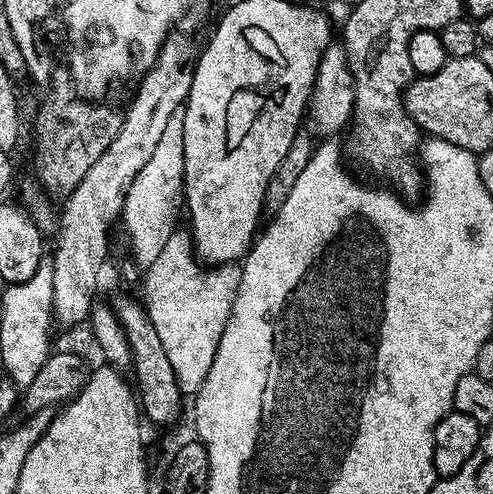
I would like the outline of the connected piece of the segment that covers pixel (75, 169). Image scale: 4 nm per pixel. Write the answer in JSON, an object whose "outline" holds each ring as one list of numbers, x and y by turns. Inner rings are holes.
{"outline":[[50,79,45,97,37,108,37,118,33,122,33,168,37,171,37,180,46,193,54,197,68,198,75,186,87,178,87,170,111,142,125,121,122,109,112,108,109,102,94,102,77,94,68,79]]}

